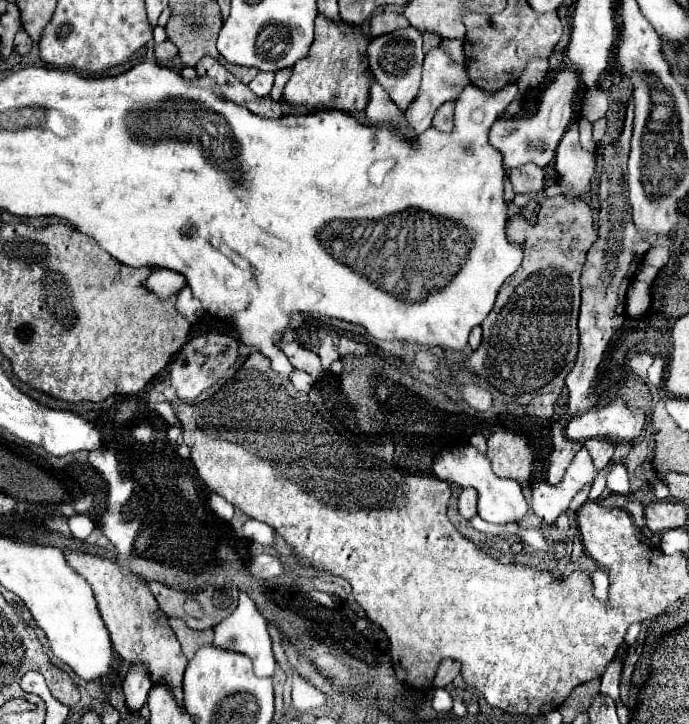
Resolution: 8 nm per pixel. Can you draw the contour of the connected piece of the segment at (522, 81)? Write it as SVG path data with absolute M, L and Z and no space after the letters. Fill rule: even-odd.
M532 57L526 65L526 69L522 71L522 75L518 77L518 87L520 91L526 91L530 87L536 87L548 73L548 59L544 57Z

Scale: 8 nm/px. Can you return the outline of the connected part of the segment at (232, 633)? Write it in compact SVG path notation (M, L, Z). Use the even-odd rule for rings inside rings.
M240 593L240 601L238 601L238 607L234 609L234 613L230 617L226 617L218 627L214 627L214 647L248 655L254 663L254 673L258 677L272 677L274 669L276 669L276 661L274 661L274 653L272 653L272 639L270 639L266 627L268 627L268 621L258 613L254 601L246 593Z

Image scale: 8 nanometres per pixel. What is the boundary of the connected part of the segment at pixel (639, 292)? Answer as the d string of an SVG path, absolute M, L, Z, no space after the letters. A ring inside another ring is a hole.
M634 281L632 287L628 289L626 297L626 311L632 319L642 317L650 307L650 285L642 281Z

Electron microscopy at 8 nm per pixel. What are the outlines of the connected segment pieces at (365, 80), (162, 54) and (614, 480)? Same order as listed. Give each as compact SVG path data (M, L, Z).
M322 15L316 17L316 35L306 59L292 67L292 77L284 87L284 101L290 105L328 107L346 113L364 111L368 105L370 77L366 75L366 47L368 37L348 23L334 25Z
M164 41L160 45L154 47L154 57L160 59L160 61L166 61L166 59L174 59L178 55L178 47L172 45L170 41Z
M614 463L612 469L608 471L606 475L606 483L608 483L608 489L612 493L620 493L620 495L626 495L630 485L628 485L628 473L626 473L626 467L622 463Z

